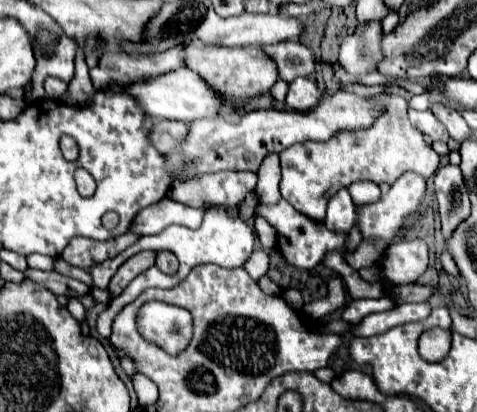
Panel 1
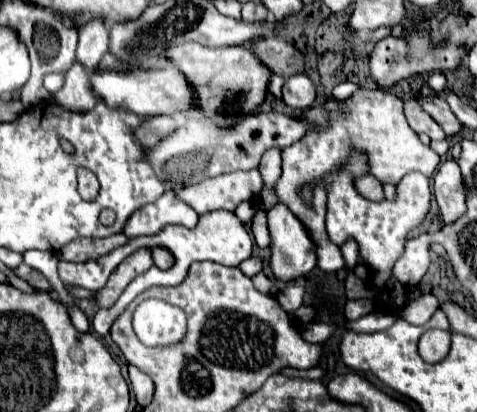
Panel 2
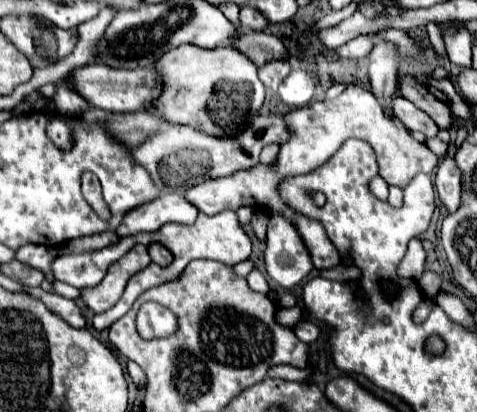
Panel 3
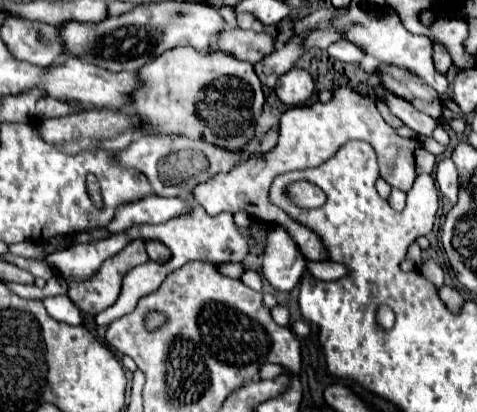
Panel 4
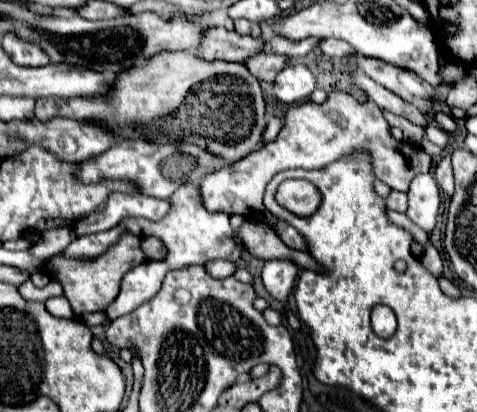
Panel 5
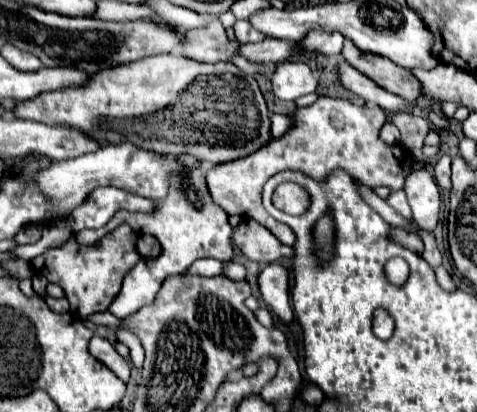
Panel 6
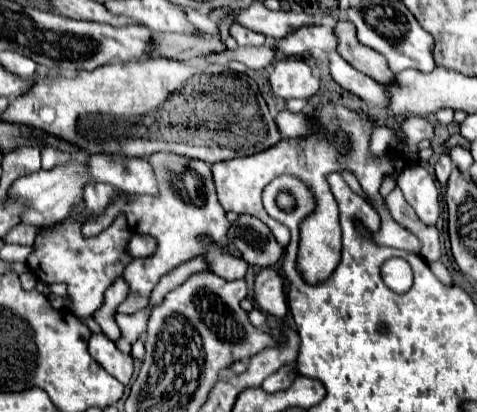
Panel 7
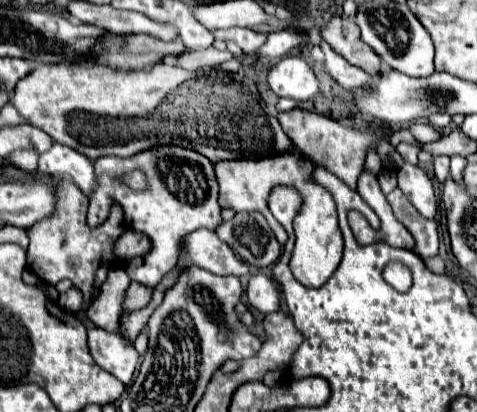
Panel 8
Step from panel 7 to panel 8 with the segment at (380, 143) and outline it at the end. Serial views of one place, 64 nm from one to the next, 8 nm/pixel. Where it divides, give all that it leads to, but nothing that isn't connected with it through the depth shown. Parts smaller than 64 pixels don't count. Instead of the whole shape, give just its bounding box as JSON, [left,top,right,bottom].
[364,146,382,175]

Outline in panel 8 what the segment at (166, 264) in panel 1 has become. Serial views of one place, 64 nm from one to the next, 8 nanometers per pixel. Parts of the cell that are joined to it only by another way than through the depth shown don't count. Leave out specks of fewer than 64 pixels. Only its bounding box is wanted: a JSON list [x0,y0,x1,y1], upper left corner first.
[116,230,150,262]

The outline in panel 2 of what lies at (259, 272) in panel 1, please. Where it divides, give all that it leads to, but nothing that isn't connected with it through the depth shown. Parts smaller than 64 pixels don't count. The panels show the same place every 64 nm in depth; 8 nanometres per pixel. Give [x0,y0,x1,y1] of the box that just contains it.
[240,256,262,276]

